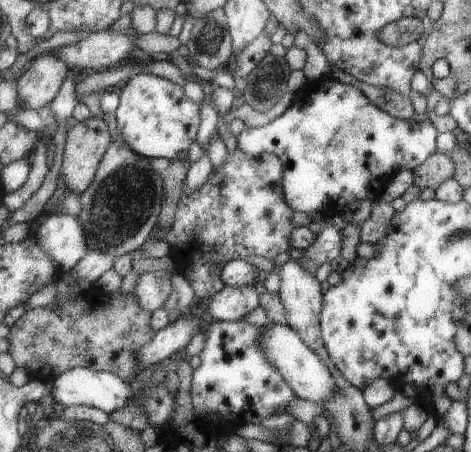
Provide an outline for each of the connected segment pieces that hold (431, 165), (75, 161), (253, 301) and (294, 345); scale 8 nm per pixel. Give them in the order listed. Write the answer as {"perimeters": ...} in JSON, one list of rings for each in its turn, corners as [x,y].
{"perimeters":[[[[436,152],[413,170],[414,184],[422,190],[437,189],[445,180],[453,178],[454,171],[455,164],[449,155]]],[[[90,116],[70,128],[67,132],[61,166],[61,173],[64,174],[65,183],[70,191],[80,195],[93,183],[97,168],[111,142],[108,126],[100,117]]],[[[225,285],[210,298],[206,320],[237,321],[260,306],[260,292],[252,285],[233,287]]],[[[270,324],[269,330],[261,336],[261,348],[265,349],[266,360],[282,372],[288,384],[296,390],[296,394],[304,400],[322,402],[328,400],[337,389],[335,380],[326,363],[310,350],[301,339],[297,330],[291,326],[281,324]]]]}

